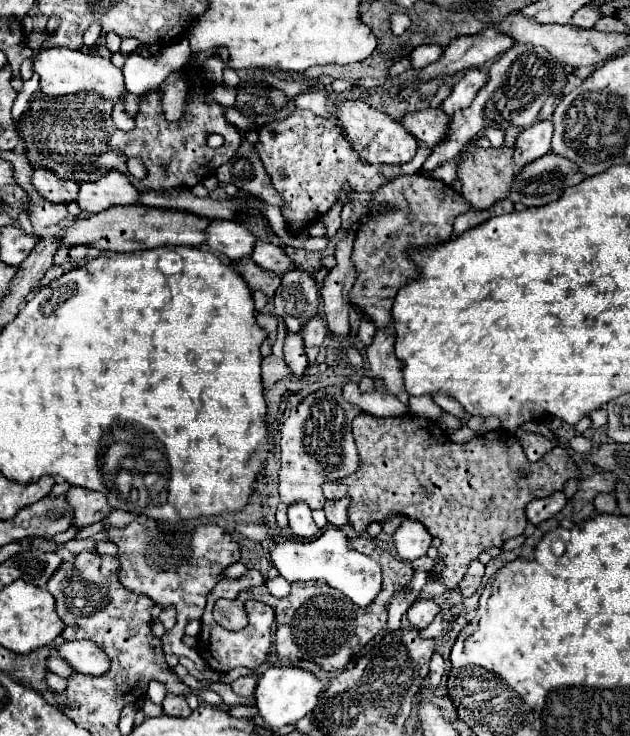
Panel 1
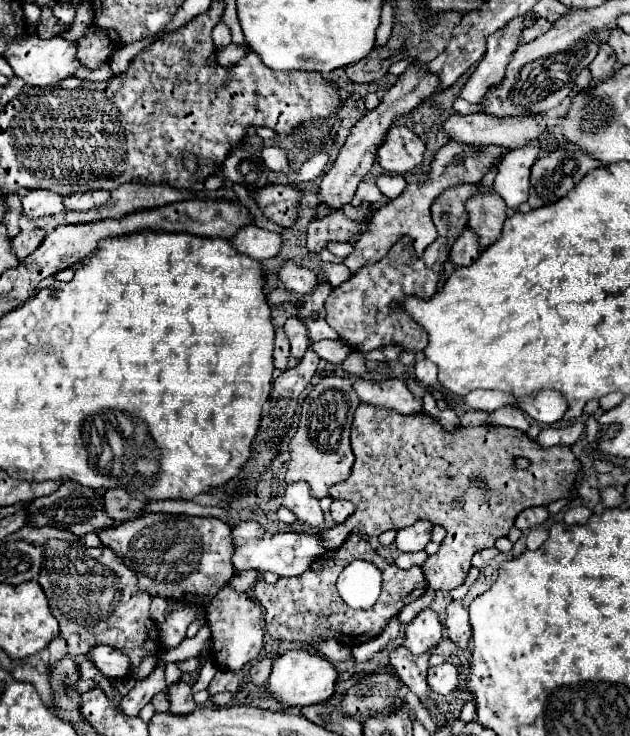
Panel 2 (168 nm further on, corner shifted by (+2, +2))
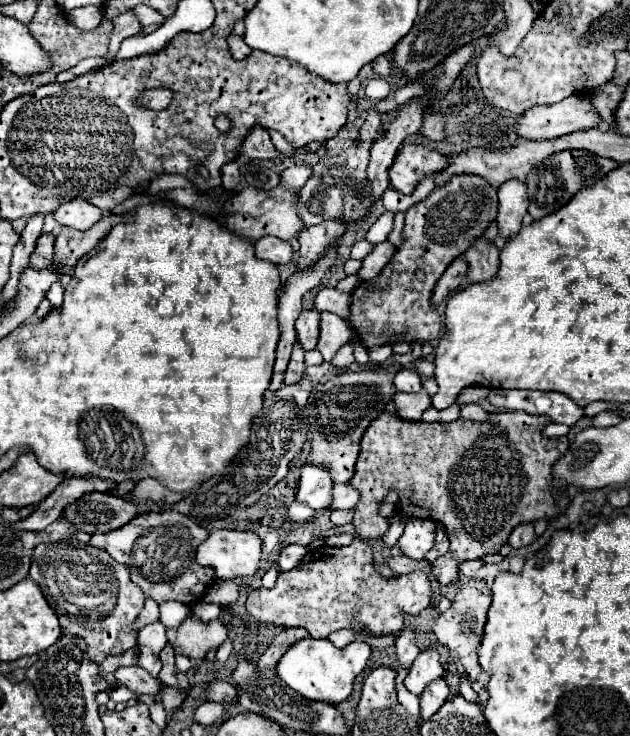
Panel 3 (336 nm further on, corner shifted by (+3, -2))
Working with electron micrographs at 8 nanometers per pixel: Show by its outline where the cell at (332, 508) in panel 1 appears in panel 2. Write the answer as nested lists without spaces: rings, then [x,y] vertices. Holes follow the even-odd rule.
[[[333,500],[331,516],[337,524],[343,524],[353,514],[353,504],[349,500]]]

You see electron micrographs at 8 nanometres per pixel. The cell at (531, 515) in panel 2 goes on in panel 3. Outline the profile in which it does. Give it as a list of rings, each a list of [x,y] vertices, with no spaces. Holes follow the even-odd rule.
[[[520,524],[518,528],[514,528],[514,532],[510,534],[508,538],[508,544],[512,548],[522,548],[522,546],[528,546],[536,540],[536,534],[534,534],[534,526],[532,524]]]

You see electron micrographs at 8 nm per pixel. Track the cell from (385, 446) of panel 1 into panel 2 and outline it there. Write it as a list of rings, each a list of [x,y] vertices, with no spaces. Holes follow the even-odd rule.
[[[359,404],[353,416],[351,426],[351,446],[355,454],[355,464],[351,476],[345,482],[339,482],[329,488],[331,498],[345,498],[355,502],[355,512],[345,524],[339,524],[323,534],[329,540],[329,546],[337,548],[349,536],[353,528],[367,536],[379,536],[381,532],[395,528],[407,528],[417,520],[427,520],[433,526],[443,526],[447,530],[445,540],[437,554],[429,556],[427,562],[421,566],[425,572],[427,586],[431,590],[449,592],[457,588],[471,566],[471,556],[495,544],[499,536],[507,536],[515,516],[531,506],[547,506],[553,500],[567,498],[569,488],[577,480],[577,472],[581,462],[573,456],[569,446],[551,446],[541,448],[535,444],[525,432],[515,428],[503,426],[469,426],[459,428],[455,432],[445,432],[443,426],[425,412],[417,412],[413,416],[403,416],[395,410],[373,408],[369,404]],[[523,456],[531,462],[527,470],[517,470],[513,460]]]

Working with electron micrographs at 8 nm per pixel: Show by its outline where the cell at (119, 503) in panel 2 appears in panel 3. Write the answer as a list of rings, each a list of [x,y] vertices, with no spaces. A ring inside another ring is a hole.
[[[152,478],[140,480],[140,482],[136,484],[136,488],[134,488],[134,498],[138,500],[138,502],[136,502],[138,512],[150,512],[148,504],[146,504],[148,498],[150,498],[152,502],[156,502],[156,504],[164,504],[164,502],[166,502],[166,504],[174,504],[174,502],[182,500],[182,496],[184,496],[184,494],[176,494],[176,492],[164,488],[158,480],[152,480]]]

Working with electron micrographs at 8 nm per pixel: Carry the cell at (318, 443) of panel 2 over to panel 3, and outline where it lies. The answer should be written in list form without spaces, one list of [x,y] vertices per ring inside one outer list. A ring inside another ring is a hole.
[[[358,370],[344,372],[334,376],[326,384],[318,384],[308,398],[304,410],[308,410],[306,418],[310,420],[312,432],[312,452],[308,462],[312,464],[328,464],[334,482],[350,482],[354,476],[354,466],[360,456],[360,440],[372,424],[372,420],[386,410],[386,404],[392,402],[396,394],[394,374],[388,370]]]

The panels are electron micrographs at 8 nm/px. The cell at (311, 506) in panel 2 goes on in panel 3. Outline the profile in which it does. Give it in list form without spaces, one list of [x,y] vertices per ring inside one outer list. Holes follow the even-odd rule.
[[[306,464],[302,466],[302,478],[298,486],[296,500],[308,504],[316,512],[330,508],[332,504],[332,478],[328,466],[322,464]]]

